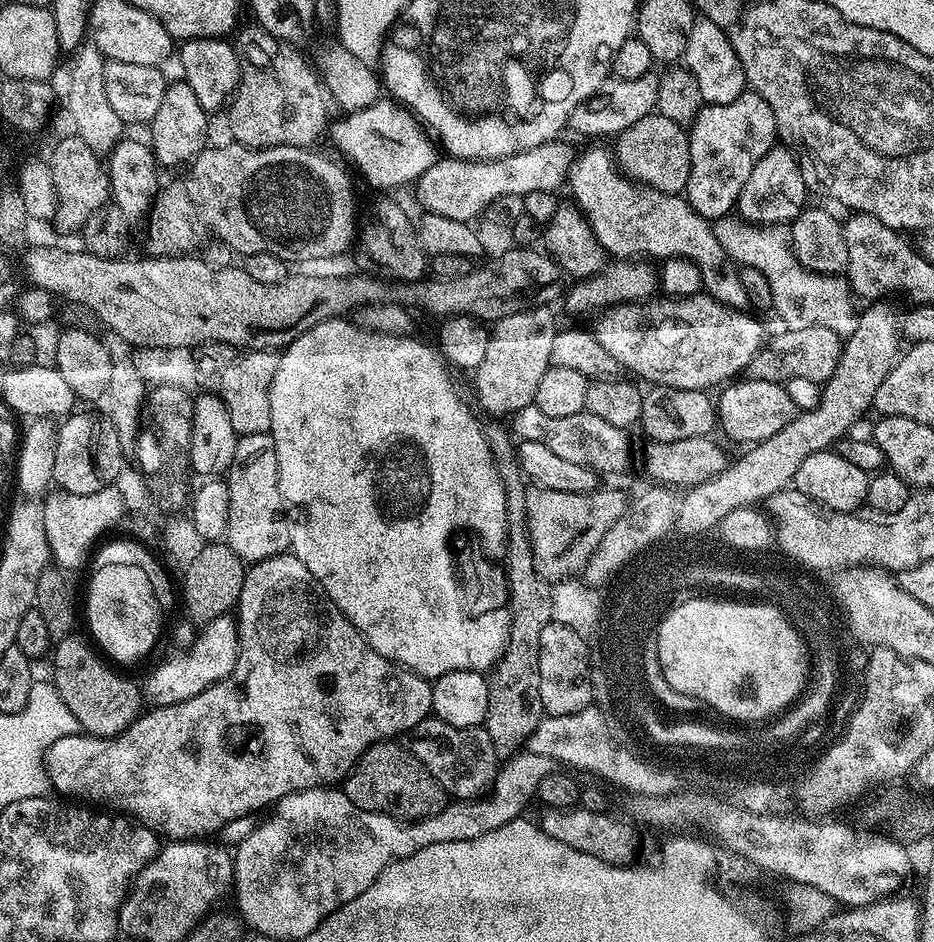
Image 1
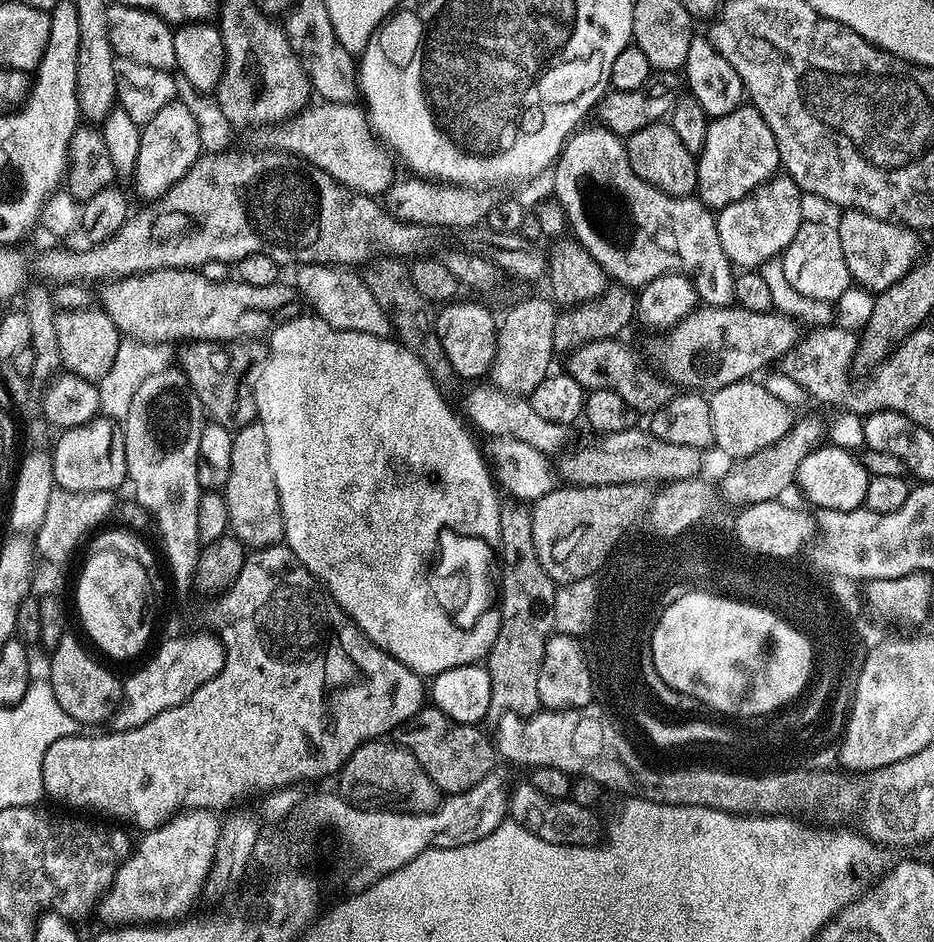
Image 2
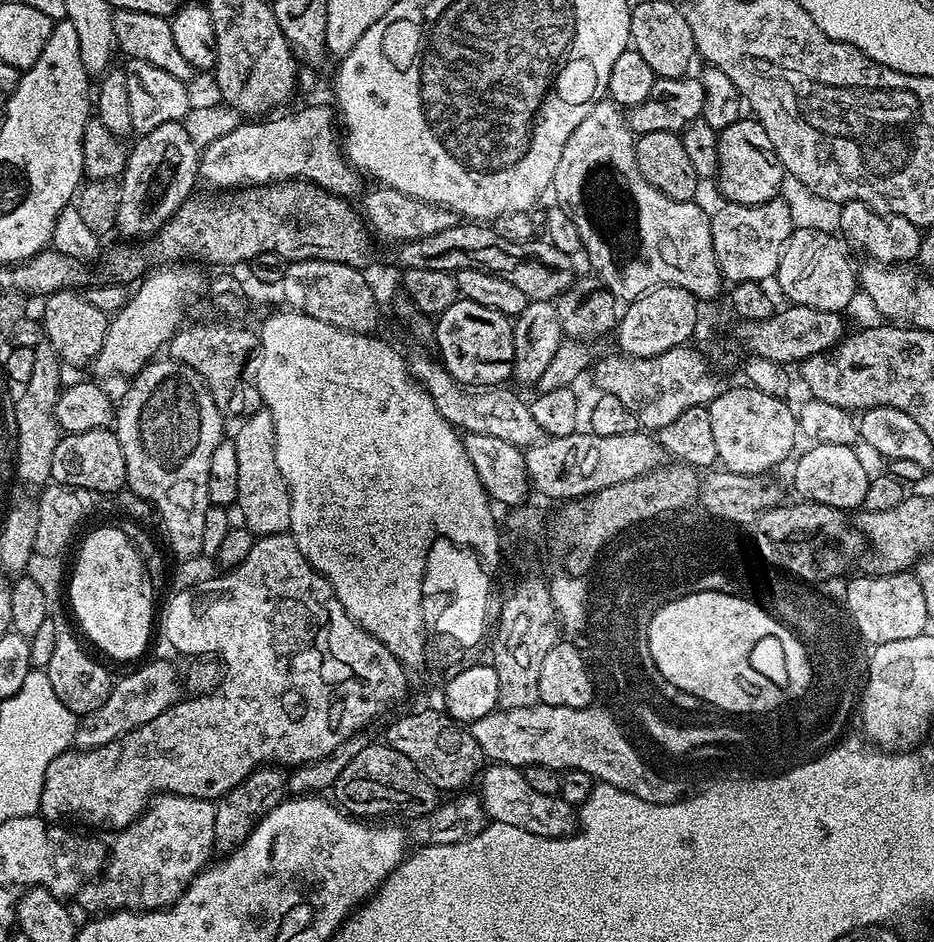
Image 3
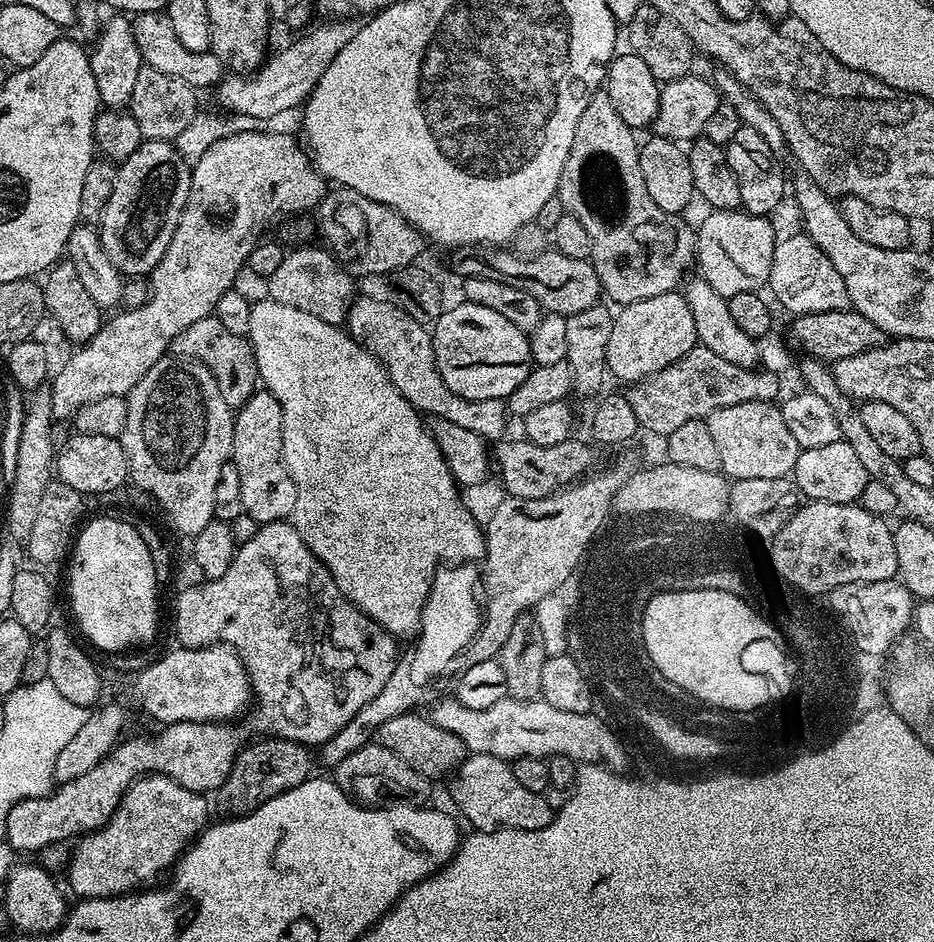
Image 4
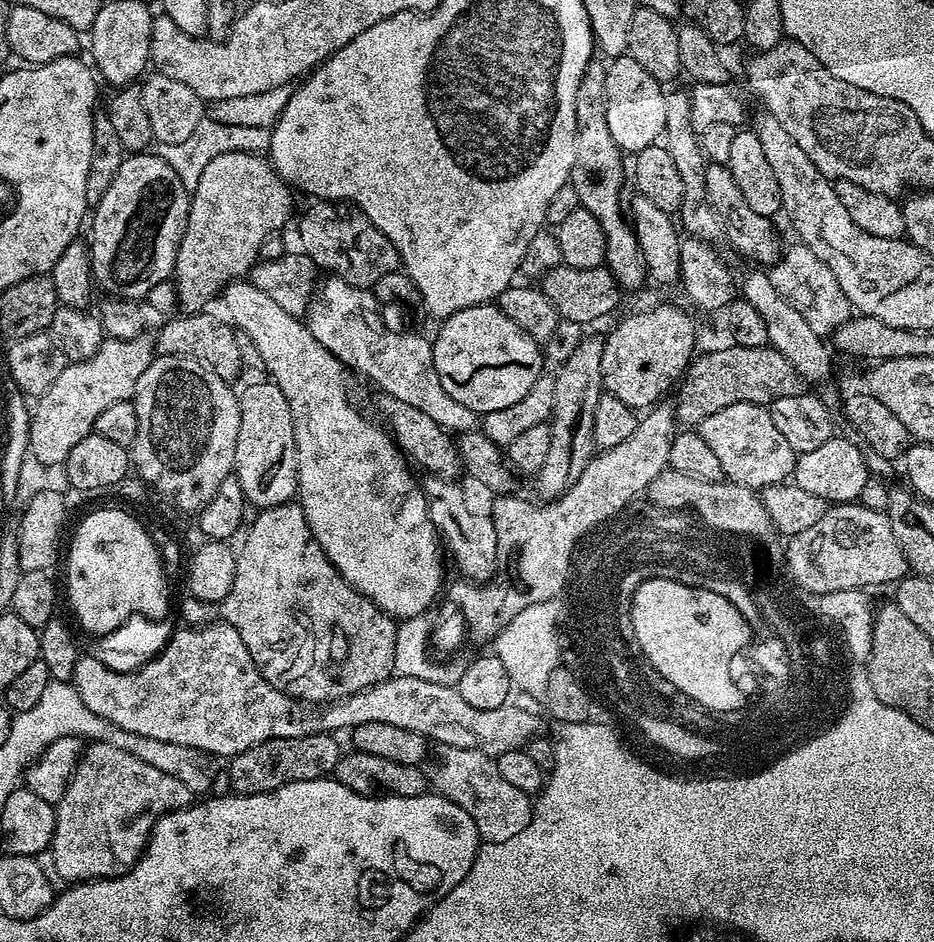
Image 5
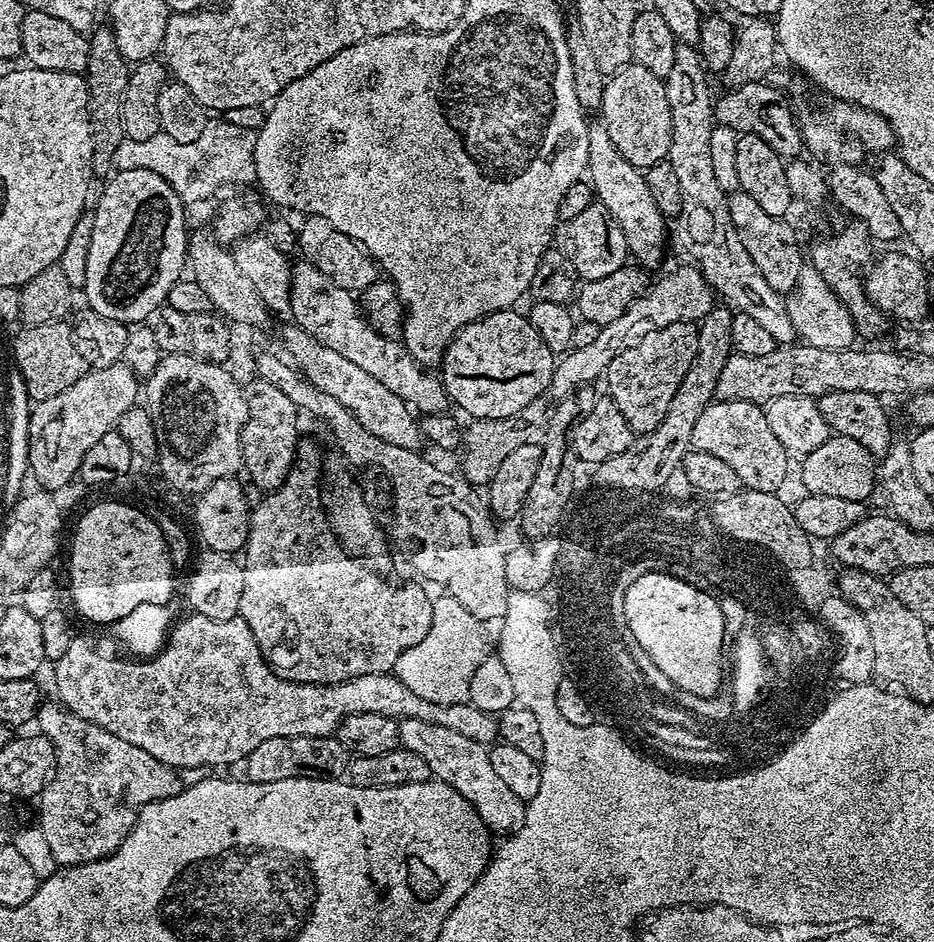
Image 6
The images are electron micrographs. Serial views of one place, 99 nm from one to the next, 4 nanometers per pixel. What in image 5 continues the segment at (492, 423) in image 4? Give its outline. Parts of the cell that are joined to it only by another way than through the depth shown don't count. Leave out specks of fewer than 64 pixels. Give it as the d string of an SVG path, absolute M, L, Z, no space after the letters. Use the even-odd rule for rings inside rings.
M334 275L317 287L312 301L308 304L306 323L310 334L326 346L332 354L353 373L361 372L368 380L373 380L386 396L406 402L422 414L434 418L438 426L453 434L473 431L478 424L478 415L467 409L446 394L439 376L435 372L433 341L427 336L415 336L412 332L395 332L388 328L380 317L382 306L377 302L371 290L350 286L346 281Z

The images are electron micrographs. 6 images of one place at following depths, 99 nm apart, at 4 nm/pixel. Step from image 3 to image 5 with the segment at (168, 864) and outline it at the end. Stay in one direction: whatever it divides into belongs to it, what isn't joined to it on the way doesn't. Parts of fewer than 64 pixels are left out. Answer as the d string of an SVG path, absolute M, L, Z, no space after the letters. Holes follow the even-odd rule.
M92 742L80 753L80 760L72 771L70 782L62 798L54 805L56 825L50 849L54 854L55 868L69 885L83 884L86 880L109 880L121 876L136 865L148 845L152 828L167 812L176 812L193 803L194 794L178 778L162 774L162 770L134 758L126 750L103 742Z

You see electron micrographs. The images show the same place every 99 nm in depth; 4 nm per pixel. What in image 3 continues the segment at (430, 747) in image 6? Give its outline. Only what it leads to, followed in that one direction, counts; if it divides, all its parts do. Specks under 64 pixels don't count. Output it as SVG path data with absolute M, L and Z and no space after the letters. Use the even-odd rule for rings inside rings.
M492 762L479 773L479 780L478 795L484 804L484 815L489 821L505 824L506 826L518 826L518 830L526 830L530 834L538 834L539 836L571 836L573 832L577 831L577 809L575 807L571 808L563 800L563 795L547 796L546 794L538 794L538 790L532 789L530 782L526 782L524 773L519 767Z

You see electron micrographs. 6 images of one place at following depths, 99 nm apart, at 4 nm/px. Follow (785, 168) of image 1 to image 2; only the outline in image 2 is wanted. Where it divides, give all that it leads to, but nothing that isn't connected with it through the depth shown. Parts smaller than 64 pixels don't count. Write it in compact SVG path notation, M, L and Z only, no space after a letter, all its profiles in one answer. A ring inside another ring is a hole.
M787 174L760 184L750 195L719 209L716 225L728 260L738 268L752 270L781 255L805 219L804 194Z

